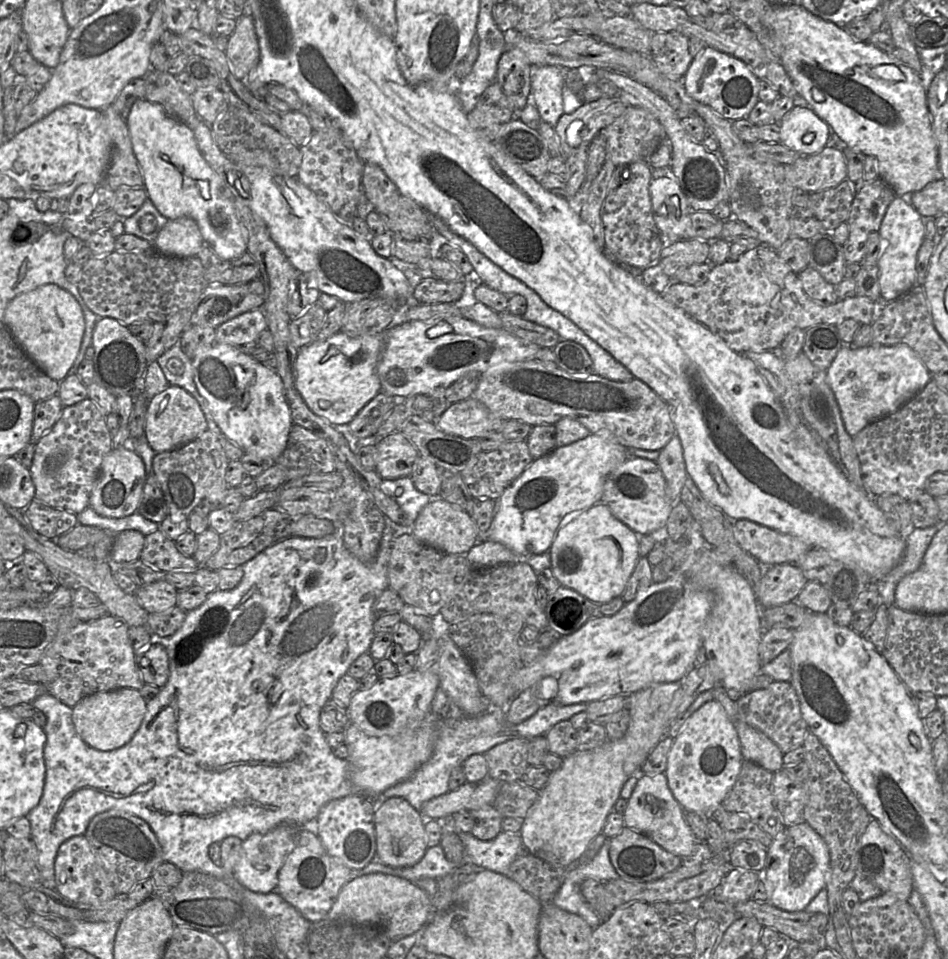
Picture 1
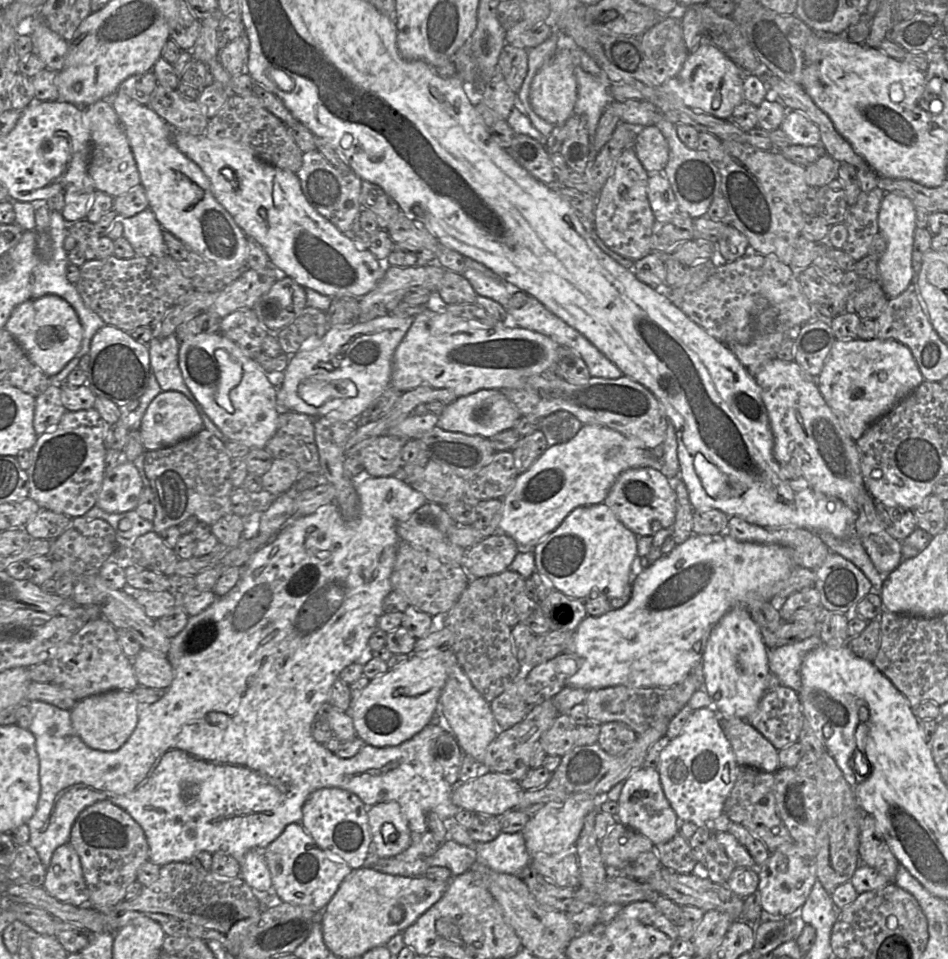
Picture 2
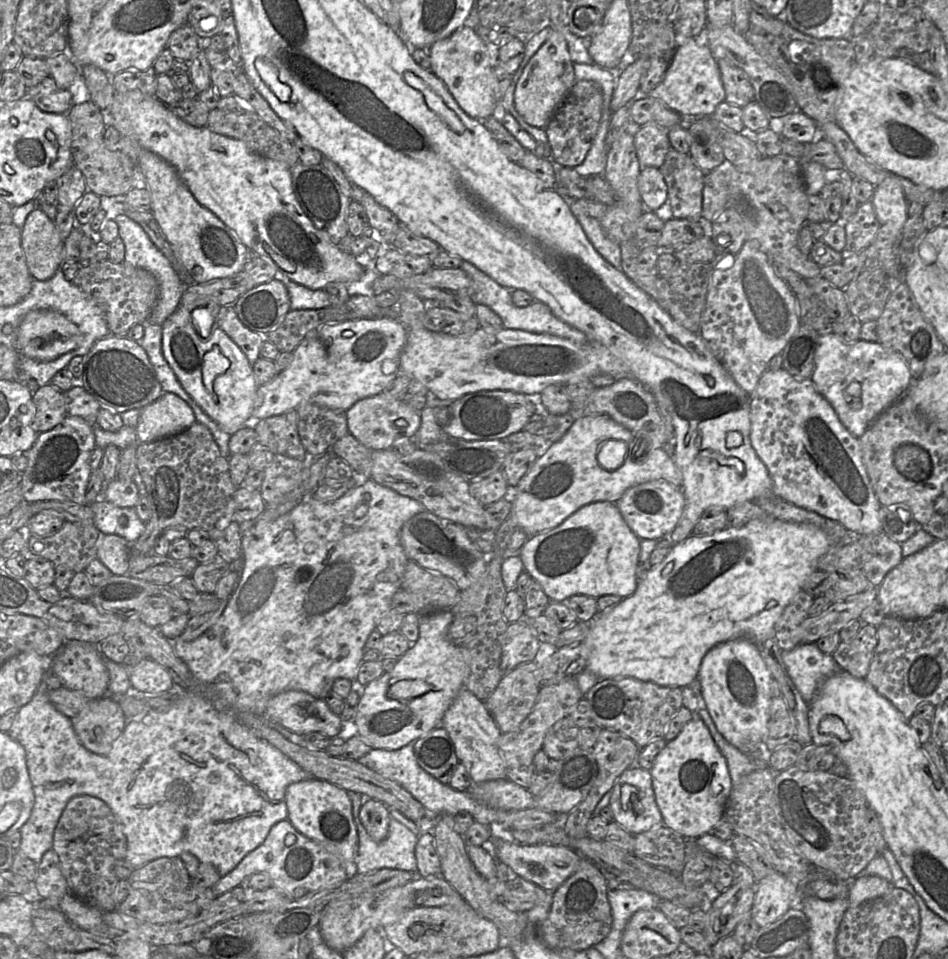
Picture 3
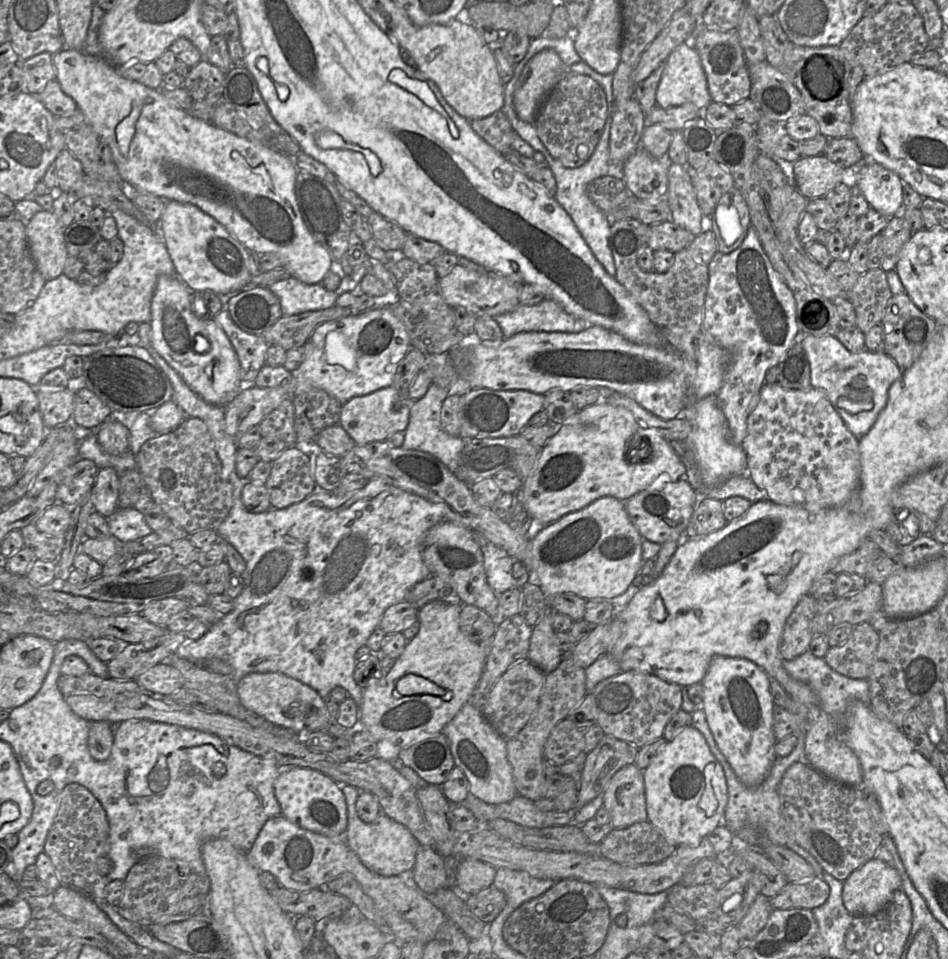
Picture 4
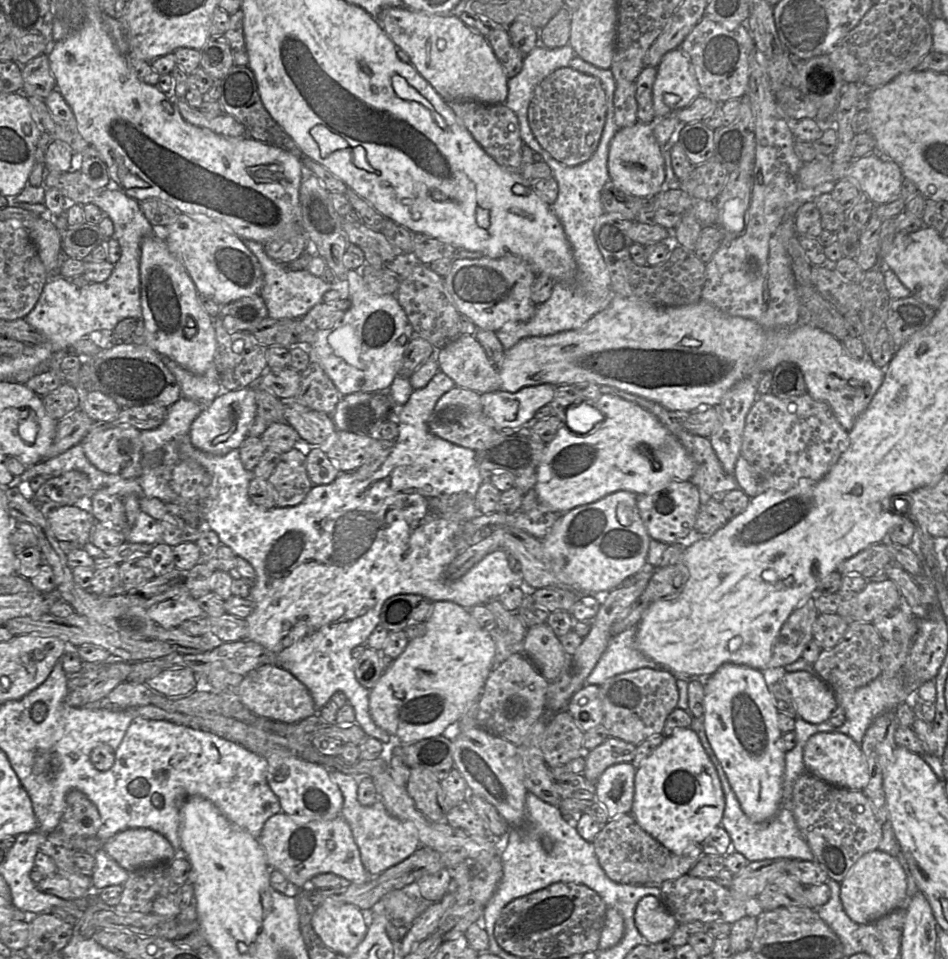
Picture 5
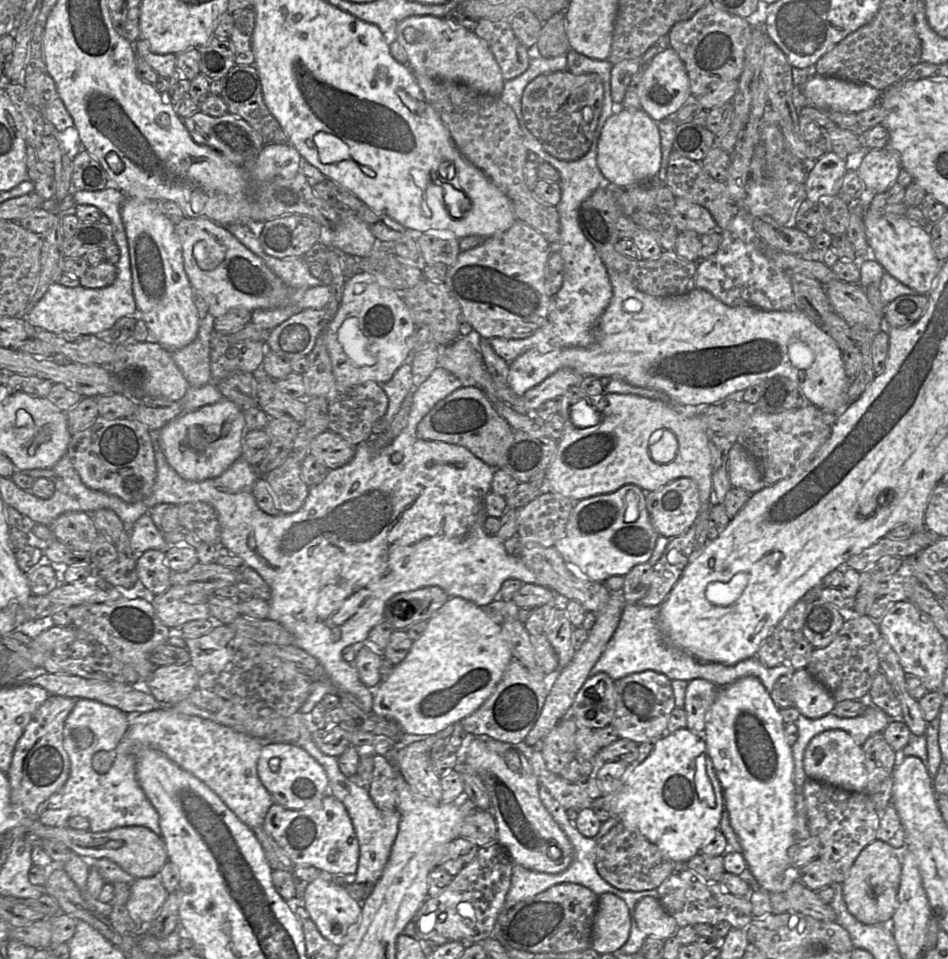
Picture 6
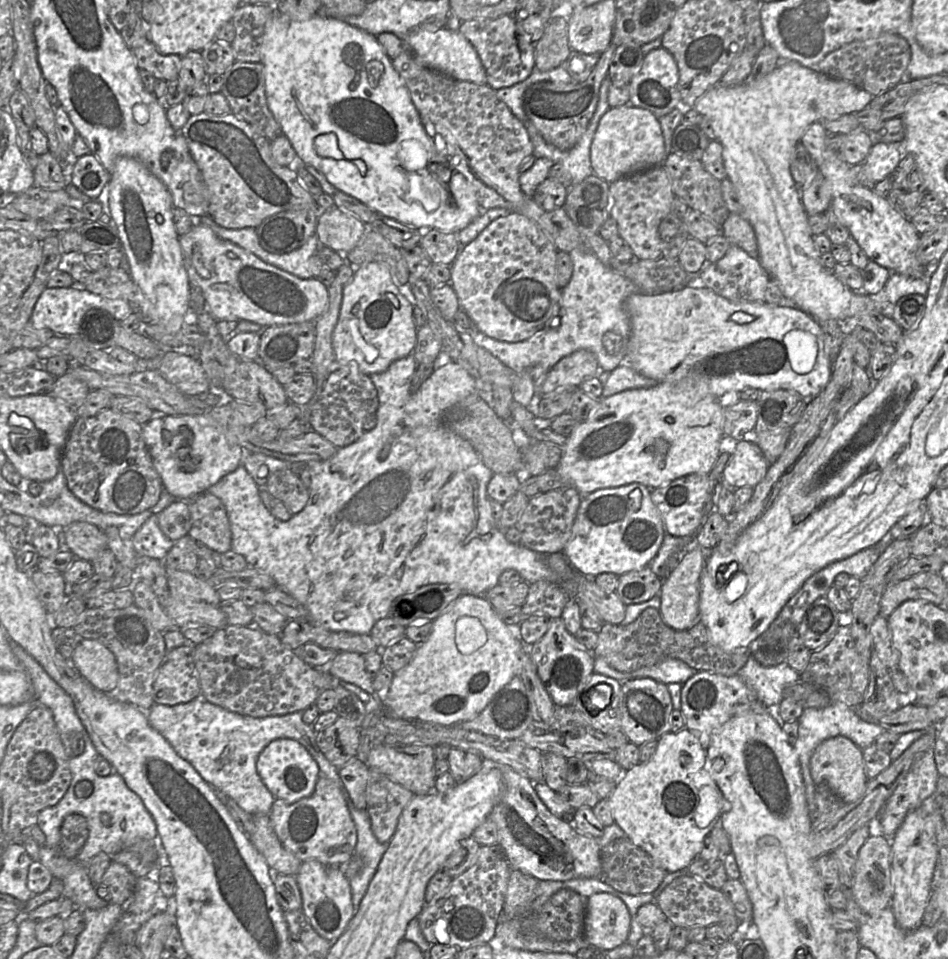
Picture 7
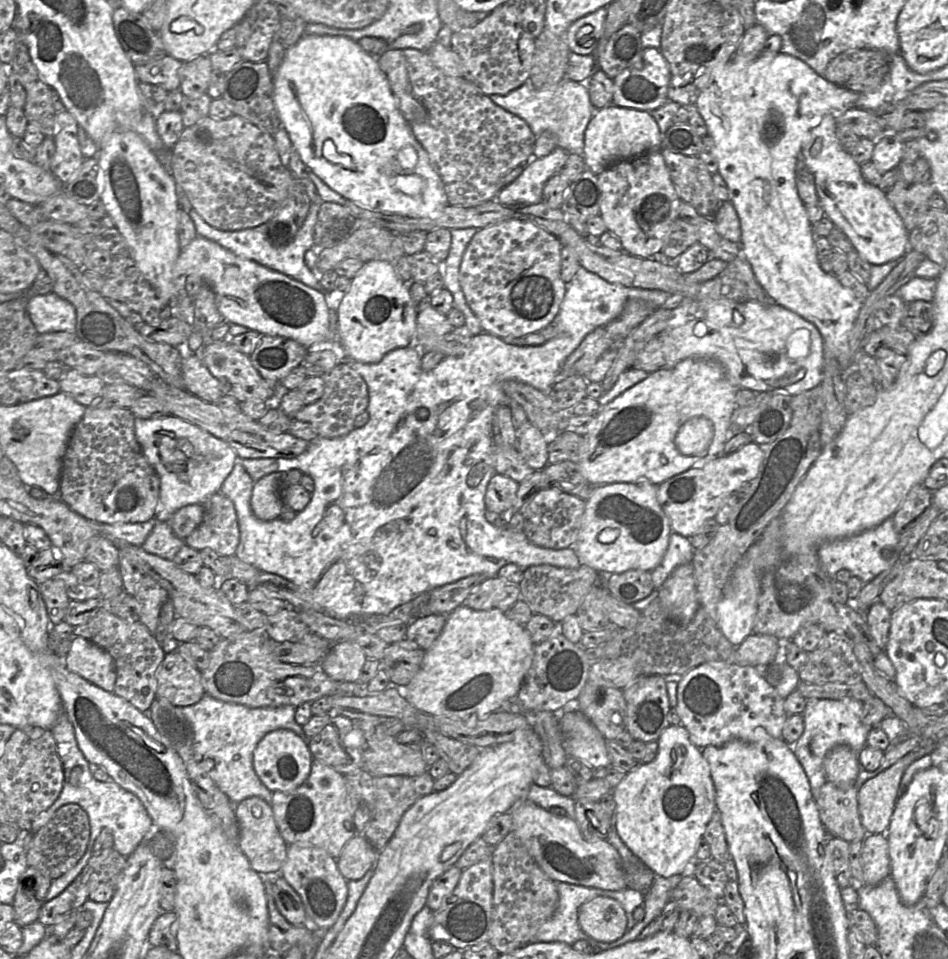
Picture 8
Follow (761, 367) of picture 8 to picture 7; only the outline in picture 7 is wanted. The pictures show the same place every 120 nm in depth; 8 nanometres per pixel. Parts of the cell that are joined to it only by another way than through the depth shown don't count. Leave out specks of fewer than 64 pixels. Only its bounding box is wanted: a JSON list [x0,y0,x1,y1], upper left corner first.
[624,284,833,400]

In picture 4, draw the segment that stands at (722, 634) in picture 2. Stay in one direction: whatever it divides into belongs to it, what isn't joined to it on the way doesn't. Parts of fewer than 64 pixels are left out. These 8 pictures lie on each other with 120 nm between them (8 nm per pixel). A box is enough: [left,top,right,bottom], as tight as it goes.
[703,656,777,787]

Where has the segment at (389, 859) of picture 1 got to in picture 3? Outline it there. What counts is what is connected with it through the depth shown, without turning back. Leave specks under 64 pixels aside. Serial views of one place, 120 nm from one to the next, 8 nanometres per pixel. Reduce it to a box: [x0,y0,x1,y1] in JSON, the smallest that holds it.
[359,798,390,842]

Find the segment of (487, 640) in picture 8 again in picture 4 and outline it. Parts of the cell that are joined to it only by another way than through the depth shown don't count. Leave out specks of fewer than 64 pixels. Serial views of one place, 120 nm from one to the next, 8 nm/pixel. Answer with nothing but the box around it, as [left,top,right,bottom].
[359,599,487,748]

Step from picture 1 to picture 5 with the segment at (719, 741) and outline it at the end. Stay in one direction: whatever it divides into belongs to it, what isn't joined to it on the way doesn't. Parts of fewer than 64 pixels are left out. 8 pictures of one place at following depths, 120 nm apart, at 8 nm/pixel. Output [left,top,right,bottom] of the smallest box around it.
[630,727,725,854]

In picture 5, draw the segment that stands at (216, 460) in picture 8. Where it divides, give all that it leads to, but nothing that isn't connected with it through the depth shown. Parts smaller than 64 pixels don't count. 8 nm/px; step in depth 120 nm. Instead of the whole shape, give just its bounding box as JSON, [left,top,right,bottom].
[189,386,257,456]

